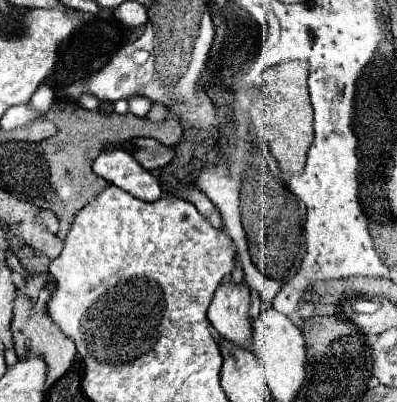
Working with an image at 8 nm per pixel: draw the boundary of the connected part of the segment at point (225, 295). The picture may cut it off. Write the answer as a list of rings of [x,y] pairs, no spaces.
[[[222,284],[208,308],[208,320],[220,338],[250,350],[254,332],[248,310],[250,290],[244,284]]]

